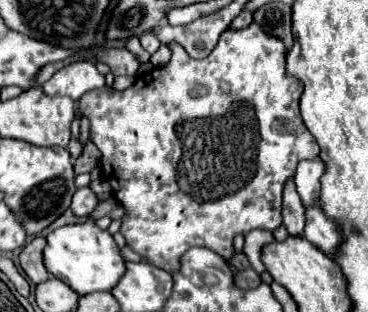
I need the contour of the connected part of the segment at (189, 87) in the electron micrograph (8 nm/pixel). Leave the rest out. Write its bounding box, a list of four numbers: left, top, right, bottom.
[79,22,319,272]

